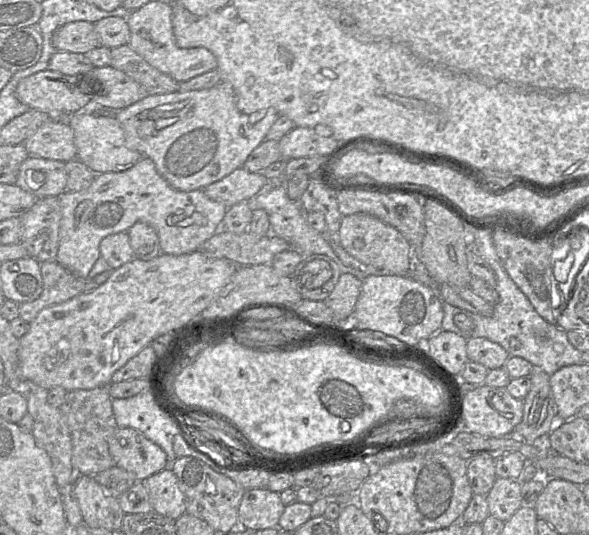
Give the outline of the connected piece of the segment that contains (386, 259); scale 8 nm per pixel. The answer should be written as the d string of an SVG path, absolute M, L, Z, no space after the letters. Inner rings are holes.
M368 214L343 216L337 240L344 250L357 260L390 271L388 276L409 275L410 245L398 230L374 216Z

